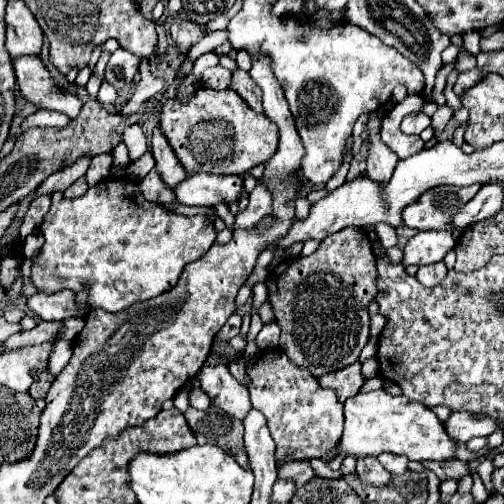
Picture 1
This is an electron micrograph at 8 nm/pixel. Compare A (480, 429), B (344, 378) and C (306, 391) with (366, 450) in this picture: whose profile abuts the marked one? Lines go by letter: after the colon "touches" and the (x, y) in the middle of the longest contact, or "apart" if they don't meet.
A: touches (447, 434)
B: touches (351, 397)
C: touches (344, 422)

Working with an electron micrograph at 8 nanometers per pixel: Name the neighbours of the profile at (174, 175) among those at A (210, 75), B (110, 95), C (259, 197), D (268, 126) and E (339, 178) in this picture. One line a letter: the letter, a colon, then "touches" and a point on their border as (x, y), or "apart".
A: apart
B: apart
C: apart
D: touches (172, 150)
E: apart

